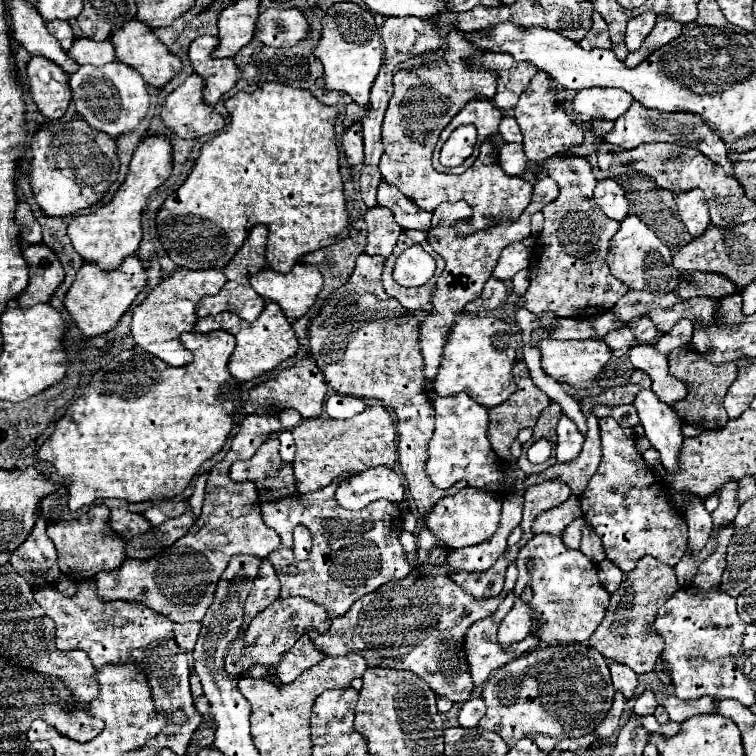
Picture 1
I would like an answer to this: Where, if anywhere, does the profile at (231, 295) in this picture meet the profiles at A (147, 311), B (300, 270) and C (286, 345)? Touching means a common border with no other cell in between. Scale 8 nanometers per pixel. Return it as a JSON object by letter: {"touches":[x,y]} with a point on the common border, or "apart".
{"A":{"touches":[210,294]},"B":{"touches":[252,286]},"C":{"touches":[235,313]}}

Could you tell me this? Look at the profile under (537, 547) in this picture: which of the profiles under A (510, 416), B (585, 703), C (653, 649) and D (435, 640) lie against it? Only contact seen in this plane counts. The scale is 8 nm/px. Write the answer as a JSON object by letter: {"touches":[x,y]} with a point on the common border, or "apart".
{"A":"apart","B":{"touches":[565,642]},"C":{"touches":[602,618]},"D":{"touches":[518,574]}}

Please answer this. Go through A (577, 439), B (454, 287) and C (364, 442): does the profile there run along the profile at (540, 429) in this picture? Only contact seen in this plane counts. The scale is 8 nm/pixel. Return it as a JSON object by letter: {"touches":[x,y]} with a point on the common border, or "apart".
{"A":{"touches":[556,430]},"B":"apart","C":"apart"}

